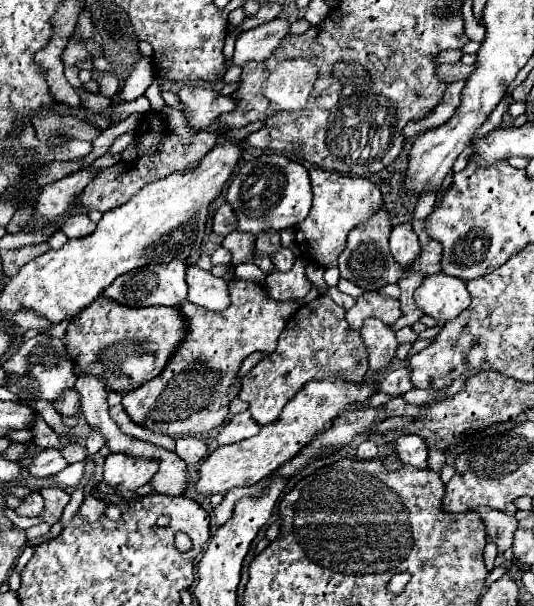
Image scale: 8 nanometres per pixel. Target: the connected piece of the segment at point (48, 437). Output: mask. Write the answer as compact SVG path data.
M38 415L36 421L32 421L32 423L34 425L30 427L30 433L34 435L34 443L38 447L42 447L42 449L44 447L62 447L58 435L54 433L54 429L50 425L46 425L46 421L42 419L42 415Z

